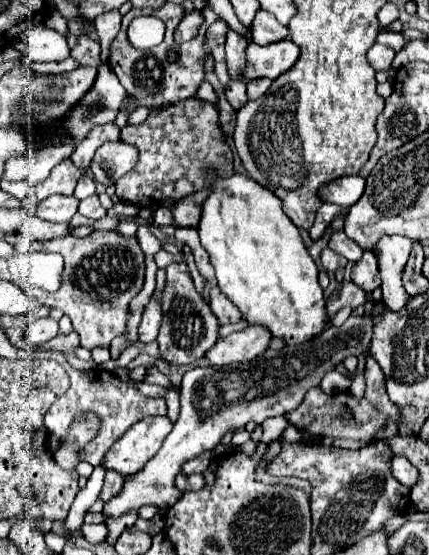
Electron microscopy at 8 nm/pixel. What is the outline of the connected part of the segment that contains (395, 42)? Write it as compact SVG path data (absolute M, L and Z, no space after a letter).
M383 30L379 32L376 42L390 46L397 53L407 40L408 38L399 33Z

